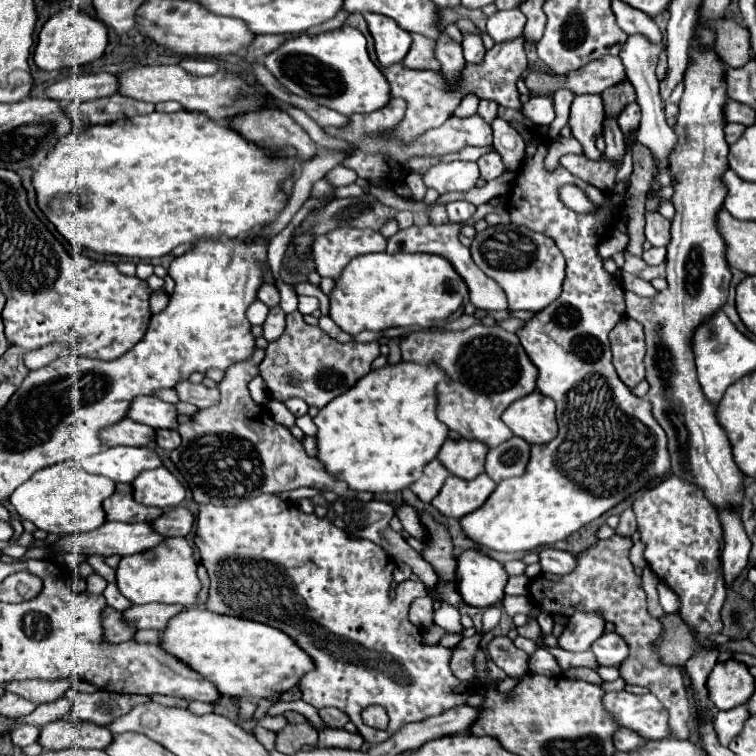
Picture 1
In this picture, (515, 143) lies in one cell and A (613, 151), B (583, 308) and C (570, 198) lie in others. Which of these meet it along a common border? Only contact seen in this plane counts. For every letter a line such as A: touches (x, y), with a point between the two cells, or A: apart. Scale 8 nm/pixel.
A: apart
B: touches (523, 141)
C: apart

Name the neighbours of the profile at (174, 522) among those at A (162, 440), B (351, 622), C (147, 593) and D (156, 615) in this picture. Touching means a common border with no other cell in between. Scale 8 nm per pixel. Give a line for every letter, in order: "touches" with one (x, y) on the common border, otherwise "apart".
A: apart
B: touches (194, 522)
C: touches (176, 536)
D: apart

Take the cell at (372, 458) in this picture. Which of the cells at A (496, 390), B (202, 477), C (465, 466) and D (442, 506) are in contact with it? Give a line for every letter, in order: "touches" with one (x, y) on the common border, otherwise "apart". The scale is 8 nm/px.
A: touches (436, 387)
B: touches (342, 480)
C: touches (441, 447)
D: apart

